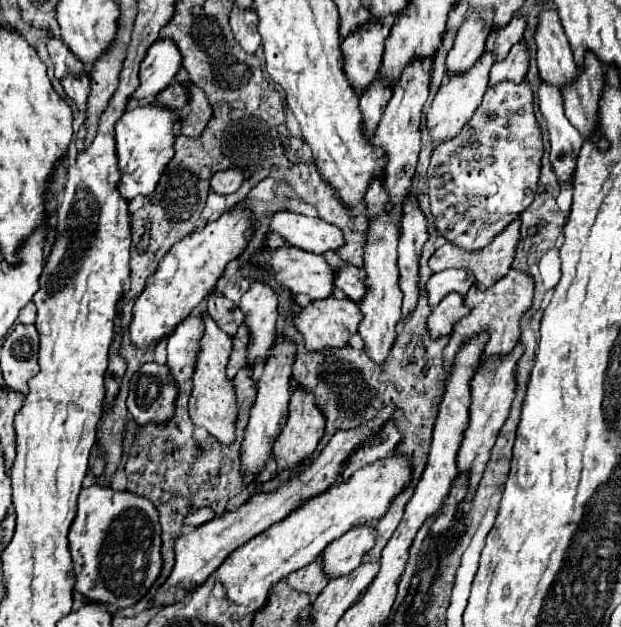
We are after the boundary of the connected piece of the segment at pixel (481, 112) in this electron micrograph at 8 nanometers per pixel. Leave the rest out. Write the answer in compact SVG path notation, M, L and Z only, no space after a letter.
M502 81L490 87L458 137L432 151L428 187L438 233L468 251L486 247L534 201L542 153L530 85Z

